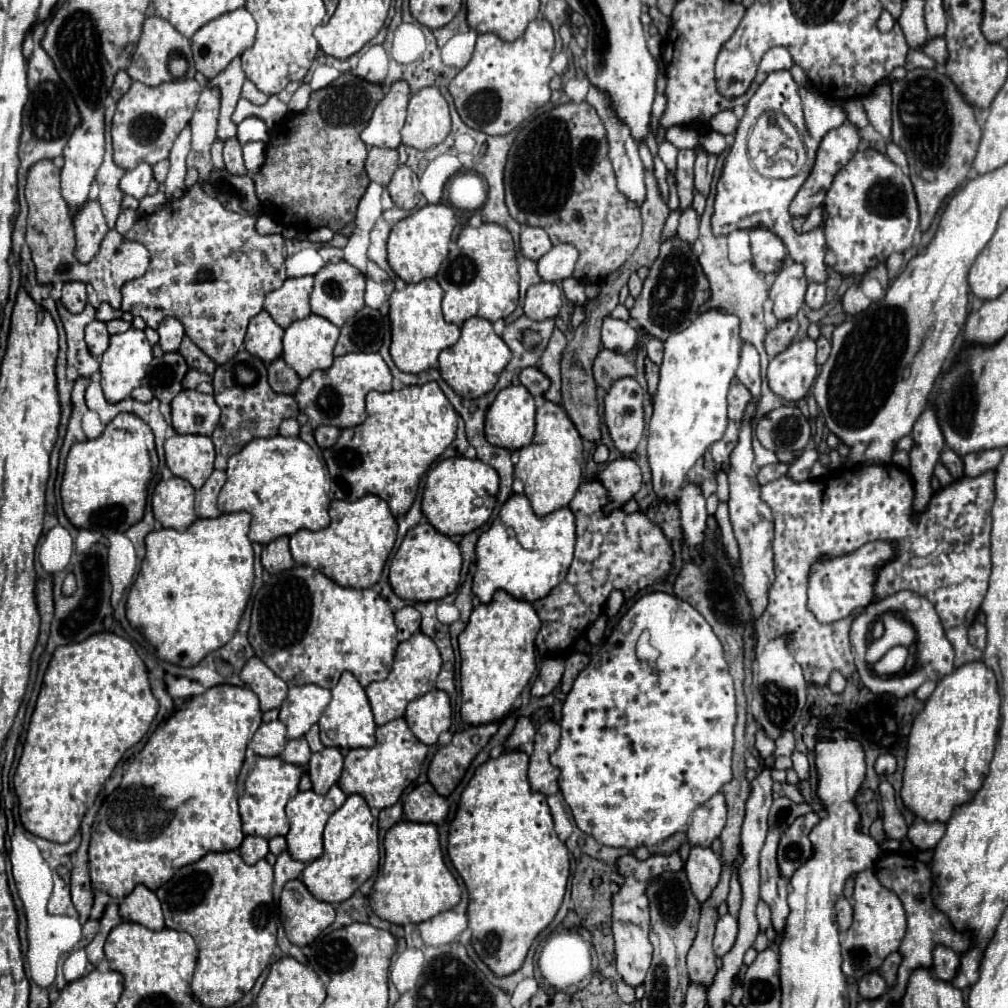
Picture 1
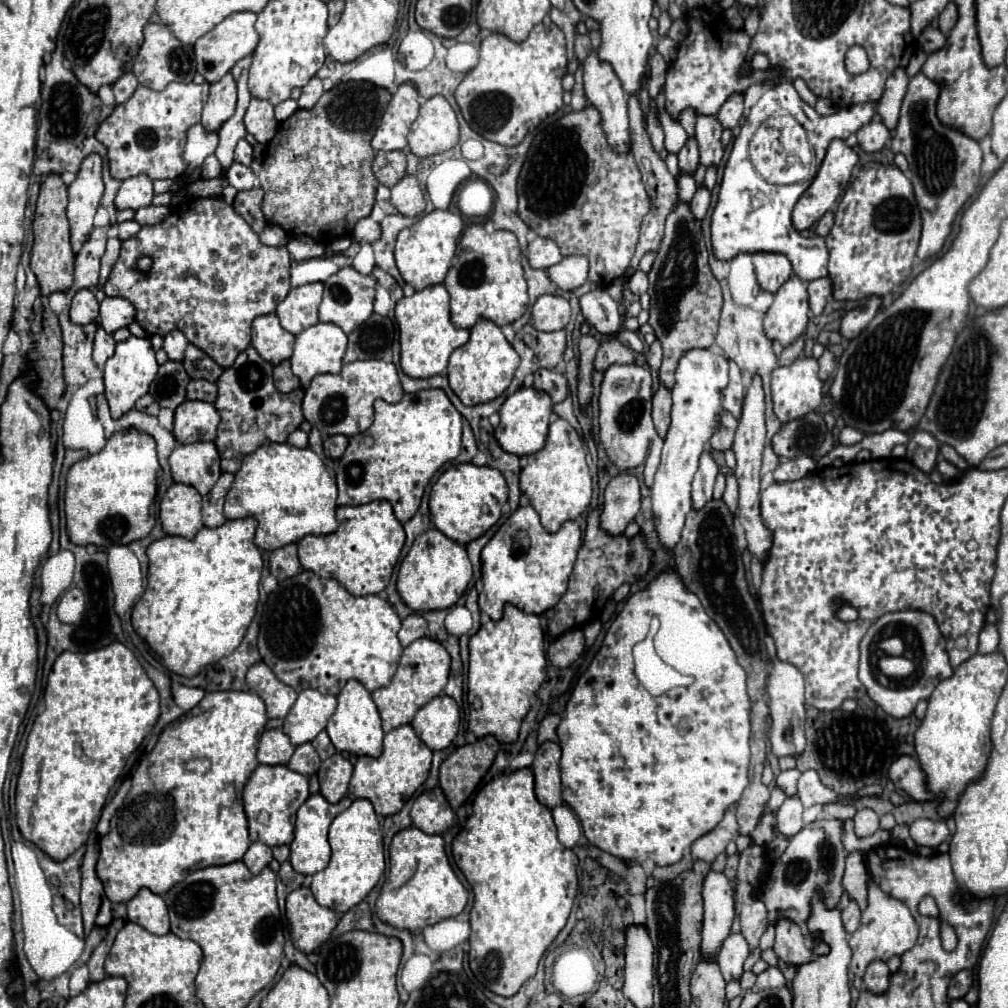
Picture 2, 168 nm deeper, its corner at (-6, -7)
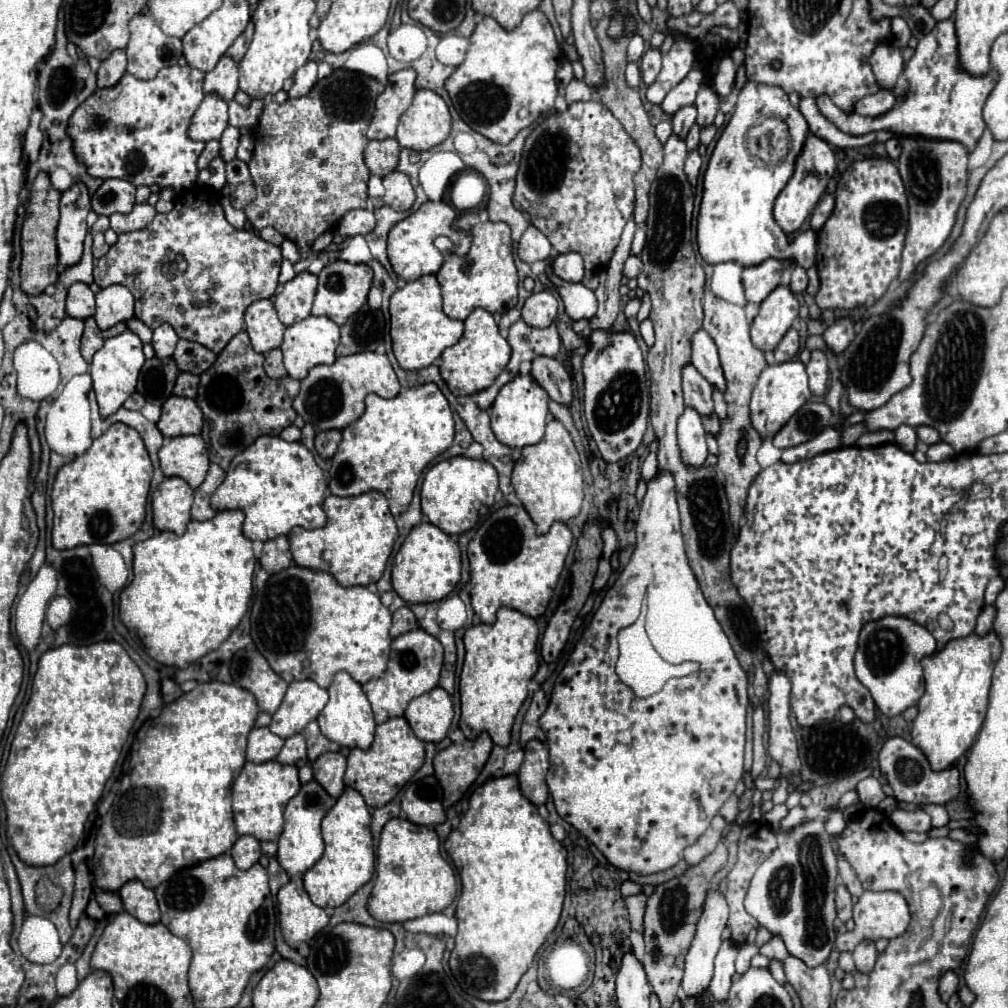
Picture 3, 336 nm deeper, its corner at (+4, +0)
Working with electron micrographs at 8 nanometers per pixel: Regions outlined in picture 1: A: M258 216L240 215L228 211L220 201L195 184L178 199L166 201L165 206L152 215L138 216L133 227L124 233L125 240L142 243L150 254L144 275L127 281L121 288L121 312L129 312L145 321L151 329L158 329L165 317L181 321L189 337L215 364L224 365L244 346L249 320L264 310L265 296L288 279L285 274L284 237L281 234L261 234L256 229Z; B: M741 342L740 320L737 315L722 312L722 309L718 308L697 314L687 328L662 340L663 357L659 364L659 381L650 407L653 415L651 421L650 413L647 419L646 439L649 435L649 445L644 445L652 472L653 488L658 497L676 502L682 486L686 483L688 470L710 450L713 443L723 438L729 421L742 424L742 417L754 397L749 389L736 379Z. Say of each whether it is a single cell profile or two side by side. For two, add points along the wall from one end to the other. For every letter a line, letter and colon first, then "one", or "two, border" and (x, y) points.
A: one
B: two, border (735, 377), (728, 388), (727, 396), (727, 417), (730, 420)

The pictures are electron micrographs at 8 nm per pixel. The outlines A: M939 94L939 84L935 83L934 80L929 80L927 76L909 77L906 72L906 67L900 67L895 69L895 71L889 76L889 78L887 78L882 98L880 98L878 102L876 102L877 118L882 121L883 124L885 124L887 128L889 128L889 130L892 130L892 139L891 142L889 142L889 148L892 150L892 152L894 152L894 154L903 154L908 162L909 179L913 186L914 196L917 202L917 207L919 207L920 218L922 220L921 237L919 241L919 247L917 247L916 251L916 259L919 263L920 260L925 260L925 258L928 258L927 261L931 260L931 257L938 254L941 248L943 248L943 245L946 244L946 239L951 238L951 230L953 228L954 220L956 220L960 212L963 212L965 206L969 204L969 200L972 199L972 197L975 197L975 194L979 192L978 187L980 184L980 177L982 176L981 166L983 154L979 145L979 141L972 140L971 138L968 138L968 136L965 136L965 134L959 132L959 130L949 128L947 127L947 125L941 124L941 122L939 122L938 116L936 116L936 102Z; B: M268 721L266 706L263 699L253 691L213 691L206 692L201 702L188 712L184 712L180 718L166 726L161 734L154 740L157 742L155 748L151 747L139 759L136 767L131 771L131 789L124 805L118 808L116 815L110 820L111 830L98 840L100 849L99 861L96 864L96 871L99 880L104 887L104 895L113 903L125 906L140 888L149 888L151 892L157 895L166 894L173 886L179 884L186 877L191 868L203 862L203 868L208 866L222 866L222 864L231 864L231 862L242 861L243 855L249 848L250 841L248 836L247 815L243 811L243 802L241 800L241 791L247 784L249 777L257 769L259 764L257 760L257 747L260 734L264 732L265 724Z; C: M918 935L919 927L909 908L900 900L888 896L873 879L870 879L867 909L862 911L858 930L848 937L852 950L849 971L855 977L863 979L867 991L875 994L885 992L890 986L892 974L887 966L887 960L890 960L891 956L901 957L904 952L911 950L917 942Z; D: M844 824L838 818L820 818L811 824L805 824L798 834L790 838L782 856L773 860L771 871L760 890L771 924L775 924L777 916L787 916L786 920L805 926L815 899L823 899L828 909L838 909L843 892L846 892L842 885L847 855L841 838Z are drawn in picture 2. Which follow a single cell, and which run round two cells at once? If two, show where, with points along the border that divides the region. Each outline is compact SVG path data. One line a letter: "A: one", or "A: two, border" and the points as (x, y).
A: two, border (910, 77), (906, 92), (902, 97), (897, 122), (892, 131)
B: one
C: two, border (886, 963), (882, 959), (874, 959), (865, 968), (862, 977)
D: one

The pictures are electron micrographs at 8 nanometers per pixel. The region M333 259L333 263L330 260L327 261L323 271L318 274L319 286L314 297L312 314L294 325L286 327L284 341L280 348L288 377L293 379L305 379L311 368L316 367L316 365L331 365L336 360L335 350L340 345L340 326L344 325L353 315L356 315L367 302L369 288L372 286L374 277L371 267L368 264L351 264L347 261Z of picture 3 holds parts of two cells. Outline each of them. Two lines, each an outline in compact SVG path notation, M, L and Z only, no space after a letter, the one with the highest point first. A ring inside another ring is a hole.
M333 259L333 263L327 261L323 271L318 274L319 286L312 305L312 315L329 317L342 326L366 304L374 274L368 264L351 264Z
M309 315L294 325L286 327L281 344L283 364L288 377L302 380L316 365L331 365L336 360L336 349L340 345L340 326L329 317Z

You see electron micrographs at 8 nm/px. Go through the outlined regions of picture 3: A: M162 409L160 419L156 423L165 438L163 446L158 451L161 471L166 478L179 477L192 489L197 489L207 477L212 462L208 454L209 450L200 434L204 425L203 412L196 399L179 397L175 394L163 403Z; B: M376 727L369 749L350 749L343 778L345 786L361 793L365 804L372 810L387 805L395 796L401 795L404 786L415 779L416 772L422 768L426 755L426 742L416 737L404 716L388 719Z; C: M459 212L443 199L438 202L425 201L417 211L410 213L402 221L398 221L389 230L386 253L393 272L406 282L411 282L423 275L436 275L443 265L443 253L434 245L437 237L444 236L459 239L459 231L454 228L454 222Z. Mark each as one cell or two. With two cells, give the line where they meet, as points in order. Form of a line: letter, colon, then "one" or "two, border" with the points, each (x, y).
A: two, border (199, 434), (180, 434), (165, 439)
B: one
C: one

